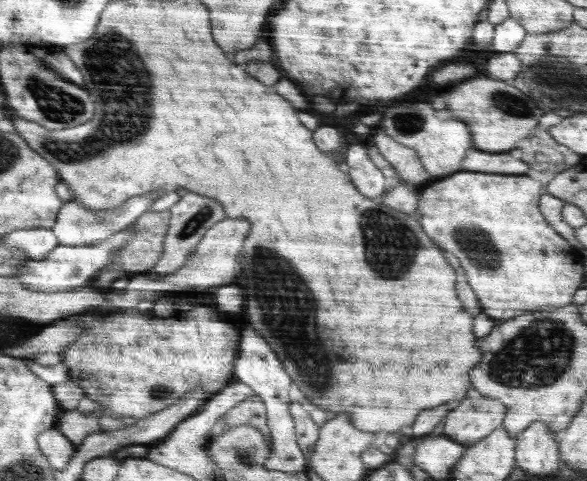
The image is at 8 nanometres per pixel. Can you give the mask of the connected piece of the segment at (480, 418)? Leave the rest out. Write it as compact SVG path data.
M464 397L460 405L445 416L444 436L471 445L500 428L507 412L508 407L498 399Z

